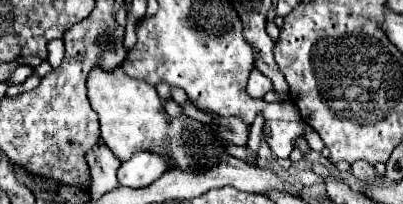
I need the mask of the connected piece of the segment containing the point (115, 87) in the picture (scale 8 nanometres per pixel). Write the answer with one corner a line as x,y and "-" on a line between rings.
121,66
111,72
93,68
87,78
87,92
93,110
99,114
101,140
121,162
129,160
137,150
149,150
161,156
169,156
173,168
195,170
211,164
213,154
225,152
225,146
215,140
207,124
193,118
169,120
167,112
163,110
163,102
157,96
157,90
147,82
129,78
121,70

